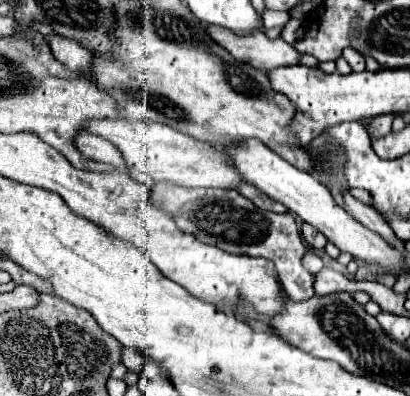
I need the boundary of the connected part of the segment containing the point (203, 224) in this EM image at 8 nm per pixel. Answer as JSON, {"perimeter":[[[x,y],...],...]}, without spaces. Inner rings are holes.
{"perimeter":[[[156,182],[152,186],[152,196],[154,202],[162,202],[162,210],[166,210],[174,218],[176,226],[182,232],[194,234],[200,242],[218,246],[220,250],[226,250],[230,254],[280,256],[280,250],[288,248],[288,262],[274,262],[284,294],[294,302],[302,302],[314,296],[314,274],[310,274],[302,266],[302,258],[308,252],[308,246],[302,242],[302,236],[290,212],[274,214],[260,210],[236,190],[184,188],[174,186],[172,182]]]}

